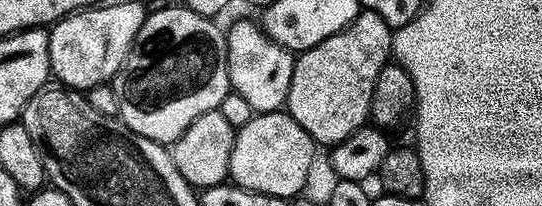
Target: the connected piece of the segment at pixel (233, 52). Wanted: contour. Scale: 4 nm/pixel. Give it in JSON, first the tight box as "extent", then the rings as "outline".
{"extent":[227,20,295,114],"outline":[[[241,20],[229,32],[229,68],[227,64],[228,83],[241,95],[245,104],[250,104],[257,114],[266,112],[280,112],[286,107],[289,90],[291,88],[295,56],[282,44],[274,44],[260,27],[257,28],[249,20]]]}

